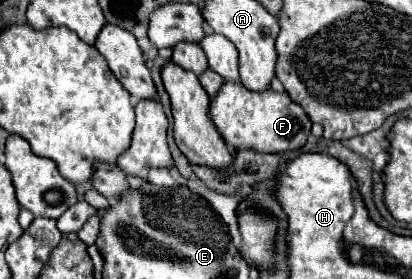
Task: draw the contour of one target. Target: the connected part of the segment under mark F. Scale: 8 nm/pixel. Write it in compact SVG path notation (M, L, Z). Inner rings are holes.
M224 82L212 96L210 118L230 148L252 148L258 152L286 152L298 150L306 142L312 126L308 114L286 92L250 92L240 82Z

